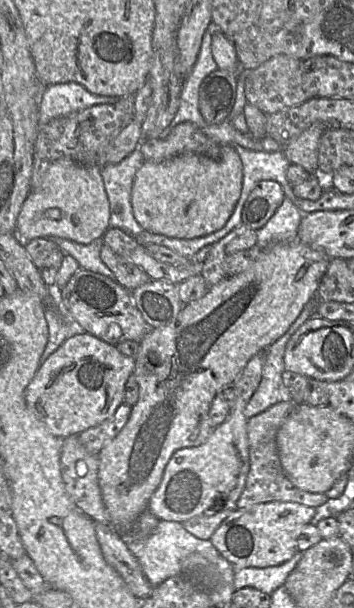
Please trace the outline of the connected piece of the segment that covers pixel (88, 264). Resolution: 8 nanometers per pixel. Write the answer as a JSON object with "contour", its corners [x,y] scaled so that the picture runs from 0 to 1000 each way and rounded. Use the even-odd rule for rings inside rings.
{"contour":[[[136,388],[124,393],[153,398],[169,413],[212,424],[229,442],[325,461],[322,449],[291,433],[282,423],[282,413],[294,401],[291,390],[240,403],[158,388]]]}

